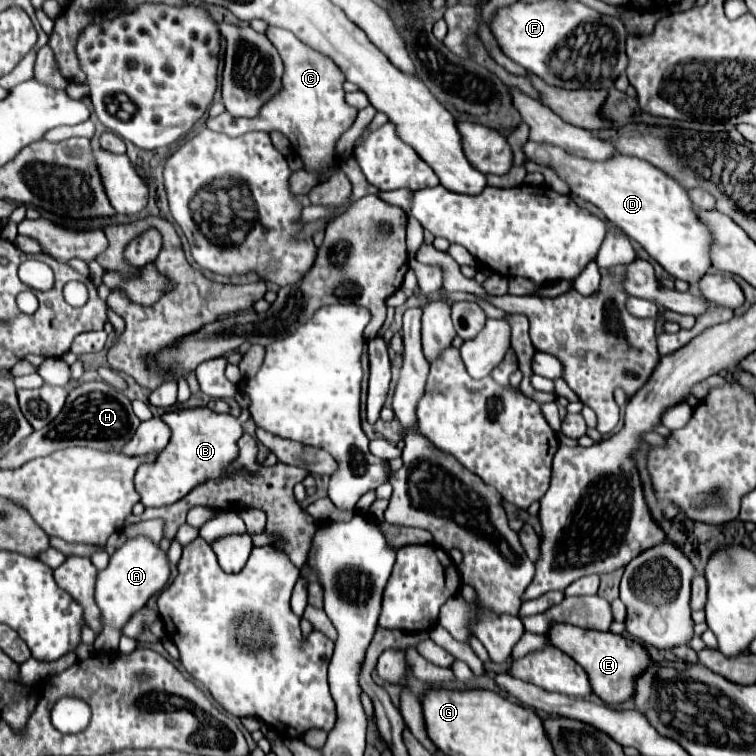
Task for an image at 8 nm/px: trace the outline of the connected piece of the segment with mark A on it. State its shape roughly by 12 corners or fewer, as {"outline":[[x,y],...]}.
{"outline":[[149,538],[121,546],[99,572],[99,652],[169,580]]}

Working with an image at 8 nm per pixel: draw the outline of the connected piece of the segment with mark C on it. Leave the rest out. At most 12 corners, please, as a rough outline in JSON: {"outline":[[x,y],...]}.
{"outline":[[269,28],[285,64],[281,92],[255,118],[223,112],[207,128],[289,138],[319,184],[357,118],[331,58]]}

